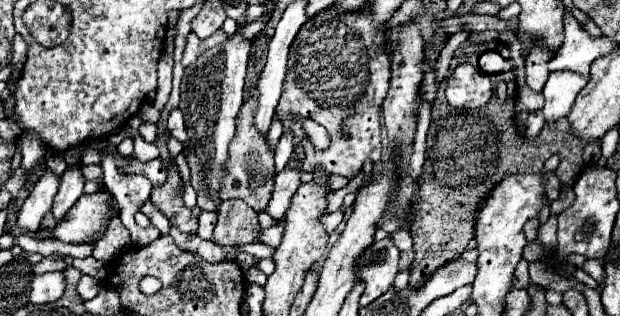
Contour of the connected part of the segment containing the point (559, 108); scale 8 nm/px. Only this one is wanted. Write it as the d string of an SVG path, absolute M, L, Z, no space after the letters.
M567 70L549 74L549 80L543 88L543 94L545 94L543 114L545 114L547 124L553 124L559 118L569 114L575 102L575 96L587 86L589 80L591 80L589 74L581 76L577 72L567 72Z

